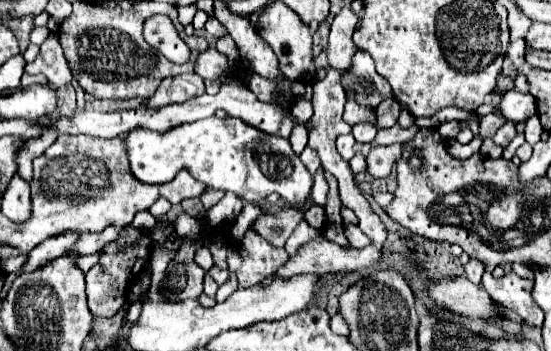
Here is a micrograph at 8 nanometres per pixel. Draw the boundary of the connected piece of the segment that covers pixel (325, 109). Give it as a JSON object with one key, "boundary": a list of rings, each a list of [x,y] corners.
{"boundary":[[[330,68],[324,80],[318,80],[318,82],[312,84],[312,92],[314,92],[314,94],[312,94],[312,106],[314,106],[312,124],[314,124],[314,130],[309,132],[307,146],[314,148],[314,150],[318,152],[324,170],[332,172],[332,174],[338,178],[342,206],[354,210],[354,214],[356,214],[358,220],[360,220],[360,222],[358,222],[360,230],[362,230],[376,246],[382,246],[384,240],[386,240],[386,228],[384,228],[384,224],[380,222],[380,218],[374,214],[374,210],[370,208],[370,202],[366,200],[366,196],[364,196],[364,194],[360,192],[360,188],[356,186],[354,174],[352,174],[352,170],[350,170],[350,164],[338,156],[336,146],[334,146],[334,138],[336,138],[336,136],[340,136],[342,132],[352,132],[352,126],[342,120],[342,112],[344,112],[344,104],[346,104],[346,94],[344,94],[344,88],[340,86],[340,72],[334,70],[334,68]]]}

